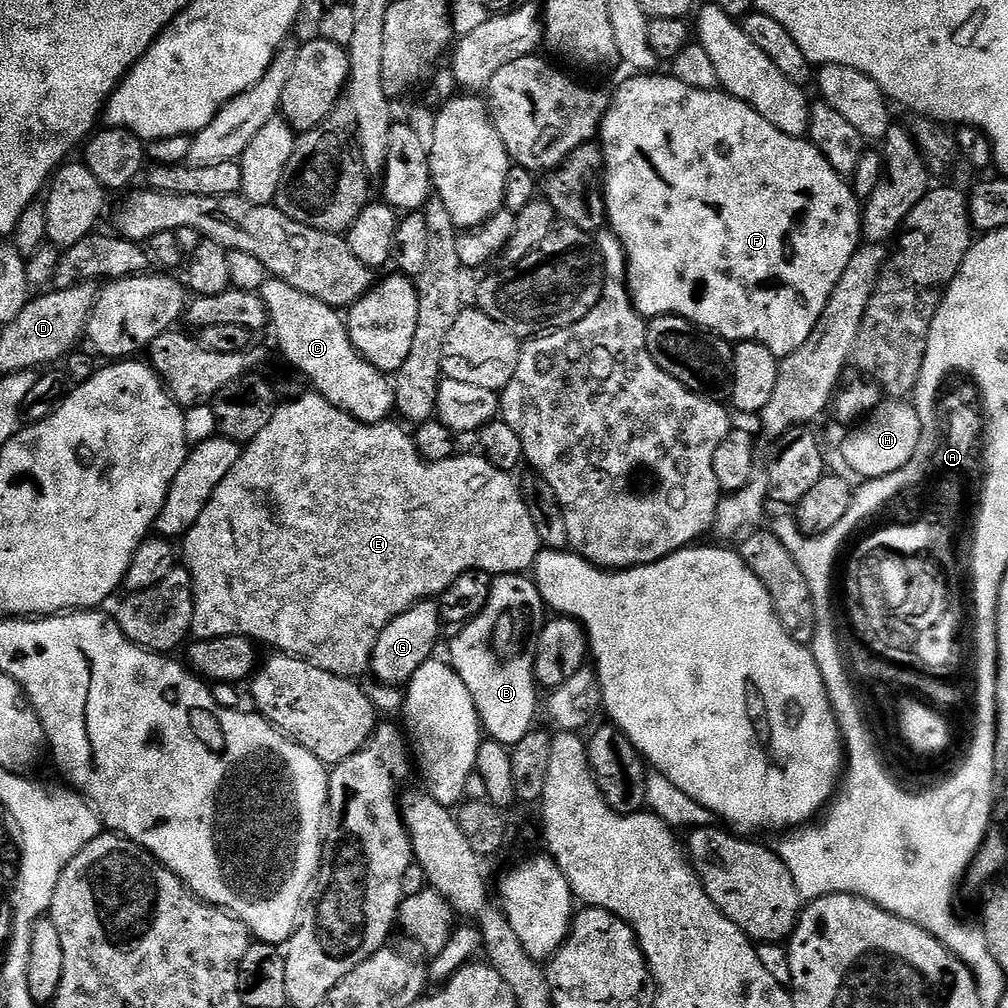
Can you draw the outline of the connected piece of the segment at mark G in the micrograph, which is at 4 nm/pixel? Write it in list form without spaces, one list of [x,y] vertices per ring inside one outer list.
[[[435,599],[421,600],[410,610],[398,614],[398,618],[394,618],[394,622],[390,622],[390,626],[378,634],[378,642],[372,651],[371,675],[376,675],[375,679],[381,684],[407,685],[414,674],[418,674],[420,667],[437,655],[436,643],[440,640],[440,628],[440,605]]]

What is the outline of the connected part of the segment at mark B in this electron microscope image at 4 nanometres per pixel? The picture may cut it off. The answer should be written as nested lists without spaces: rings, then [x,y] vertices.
[[[500,574],[493,579],[492,593],[484,609],[463,625],[452,640],[450,663],[462,682],[466,682],[485,735],[507,748],[520,742],[535,727],[539,694],[536,683],[536,639],[546,623],[544,612],[546,605],[536,588],[535,579],[524,574]]]

